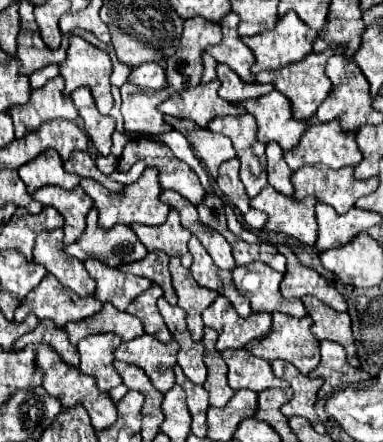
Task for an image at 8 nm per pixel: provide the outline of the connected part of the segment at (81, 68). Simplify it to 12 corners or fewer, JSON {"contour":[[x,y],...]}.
{"contour":[[73,35],[59,65],[63,93],[89,87],[99,113],[113,107],[111,59]]}

